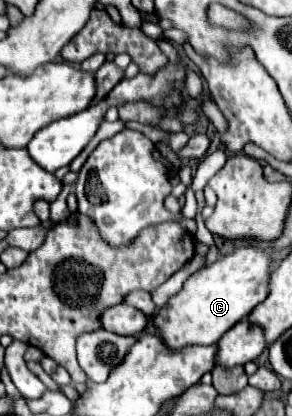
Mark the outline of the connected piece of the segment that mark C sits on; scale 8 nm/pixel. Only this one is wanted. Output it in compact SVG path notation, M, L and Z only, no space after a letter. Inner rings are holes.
M242 246L236 248L232 254L222 256L220 260L216 260L212 266L206 266L198 272L194 272L182 286L182 290L178 294L174 294L166 306L162 306L156 314L154 314L154 330L156 334L162 338L162 342L166 342L166 346L170 350L178 350L184 346L208 346L208 344L216 344L224 332L228 332L236 322L240 322L242 318L246 318L254 306L258 306L266 296L268 296L268 276L270 276L270 262L272 256L268 250L262 248L254 248L254 246Z

